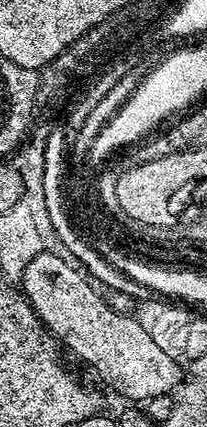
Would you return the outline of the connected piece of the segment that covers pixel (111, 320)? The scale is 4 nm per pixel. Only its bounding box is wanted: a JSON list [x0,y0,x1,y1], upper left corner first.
[21,249,185,403]

